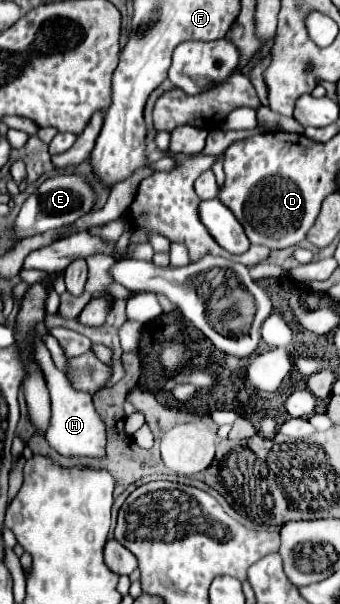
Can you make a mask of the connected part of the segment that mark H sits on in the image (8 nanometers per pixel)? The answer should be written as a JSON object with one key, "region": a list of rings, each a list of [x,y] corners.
{"region":[[[39,323],[35,331],[37,331],[37,355],[35,357],[41,365],[45,381],[47,381],[47,389],[49,389],[49,395],[51,395],[51,413],[53,413],[51,425],[45,433],[47,443],[63,457],[81,455],[81,457],[91,457],[91,459],[103,459],[105,457],[105,439],[107,439],[105,437],[105,425],[93,409],[91,395],[83,393],[83,391],[75,391],[71,387],[71,383],[67,381],[67,377],[59,369],[55,369],[51,355],[43,349],[43,341],[41,341],[41,335],[47,333],[45,325]]]}

